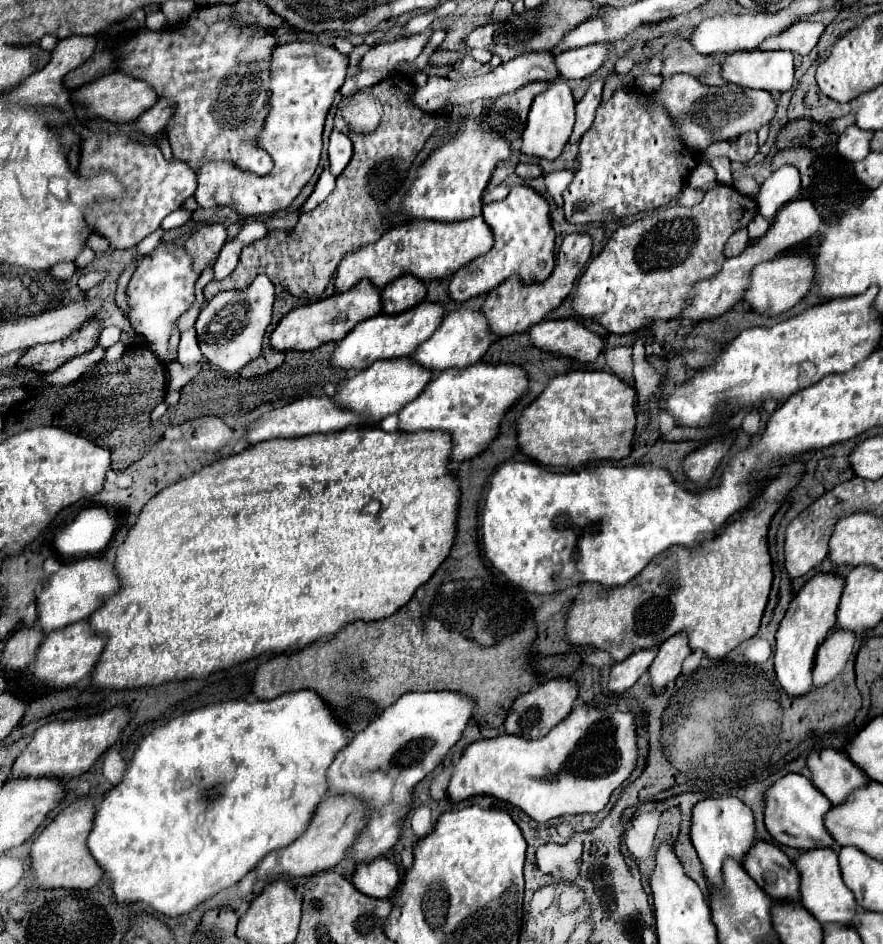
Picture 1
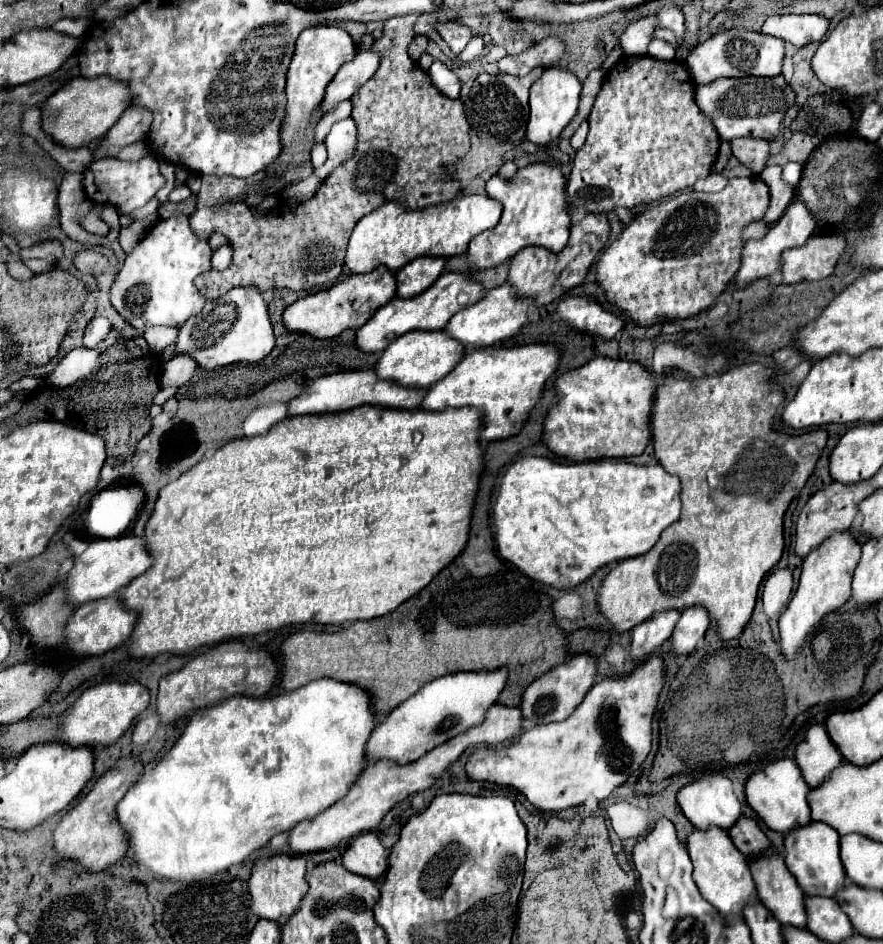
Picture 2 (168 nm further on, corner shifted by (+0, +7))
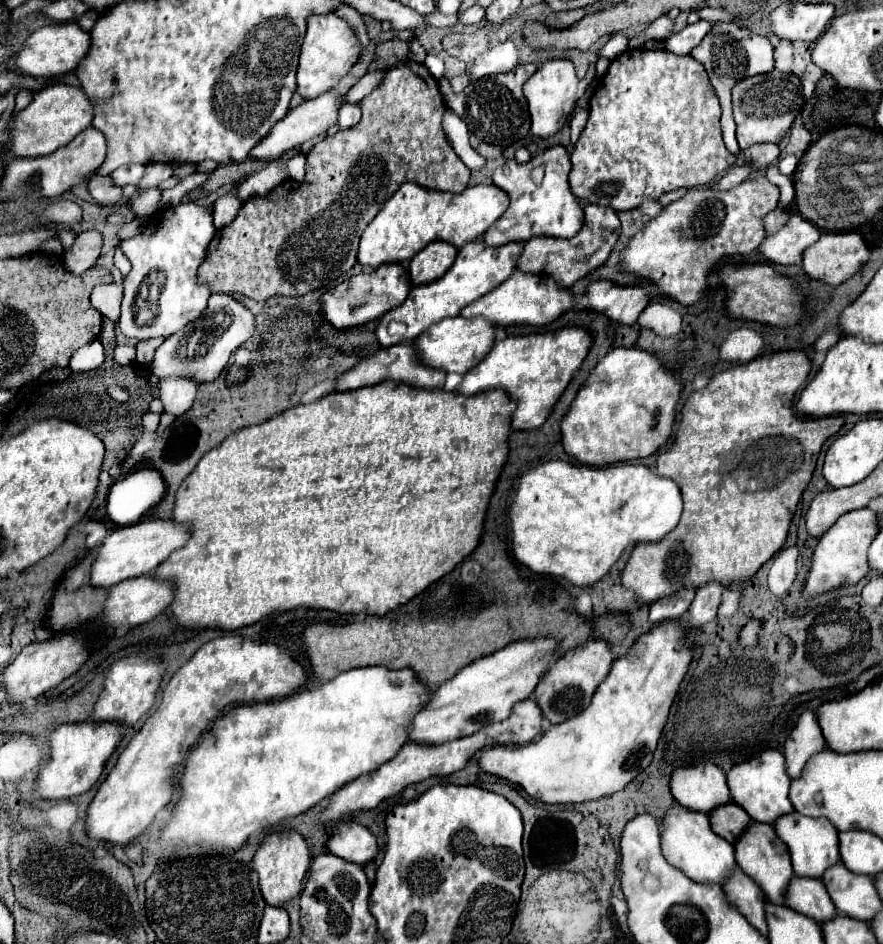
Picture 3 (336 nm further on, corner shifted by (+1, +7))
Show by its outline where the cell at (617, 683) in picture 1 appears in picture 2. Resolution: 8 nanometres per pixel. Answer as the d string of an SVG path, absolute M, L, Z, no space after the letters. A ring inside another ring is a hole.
M667 611L657 613L649 621L637 625L631 631L631 659L645 661L649 655L659 651L659 647L671 637L679 617L681 617L679 611Z

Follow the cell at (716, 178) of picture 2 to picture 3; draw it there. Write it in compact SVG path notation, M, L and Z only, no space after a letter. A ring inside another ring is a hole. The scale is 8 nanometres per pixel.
M742 165L742 167L732 167L722 179L720 179L720 183L716 185L716 189L732 189L732 187L736 187L736 185L740 185L750 173L752 173L754 169L750 167L750 165Z

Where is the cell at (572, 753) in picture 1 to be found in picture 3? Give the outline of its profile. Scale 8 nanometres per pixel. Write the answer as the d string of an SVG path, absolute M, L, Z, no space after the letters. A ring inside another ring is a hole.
M668 621L668 625L656 625L656 629L640 635L626 655L614 661L610 675L598 685L588 709L564 723L550 725L550 729L538 741L516 747L500 745L486 749L480 757L482 769L524 787L530 797L544 803L582 803L624 789L640 771L644 771L644 767L650 765L658 739L668 721L670 705L688 671L692 655L694 649L686 643L684 629L676 621Z

